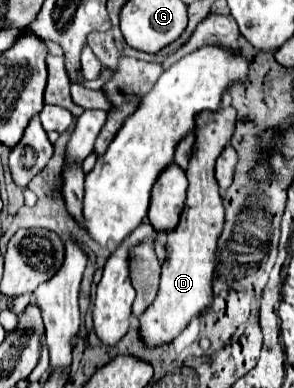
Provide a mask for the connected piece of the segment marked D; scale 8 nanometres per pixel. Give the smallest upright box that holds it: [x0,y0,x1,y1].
[139,107,235,347]

